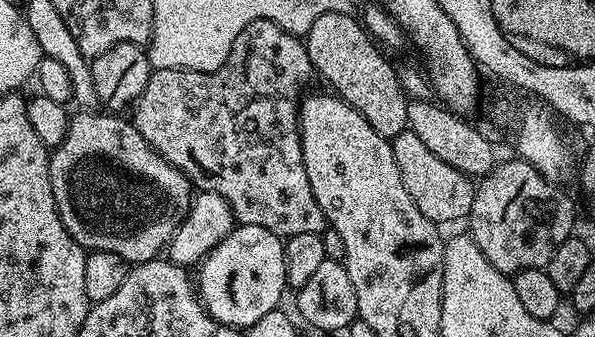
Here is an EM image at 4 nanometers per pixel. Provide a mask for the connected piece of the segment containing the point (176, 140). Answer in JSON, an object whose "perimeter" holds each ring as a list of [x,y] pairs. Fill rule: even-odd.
{"perimeter":[[[256,20],[252,24],[248,24],[248,28],[244,28],[244,32],[240,32],[240,36],[236,36],[228,60],[212,74],[205,74],[199,70],[154,70],[144,92],[133,107],[132,121],[134,127],[140,132],[140,136],[144,136],[146,143],[165,162],[175,166],[190,181],[191,187],[197,188],[199,191],[207,190],[224,199],[234,213],[235,223],[243,226],[256,224],[256,228],[268,228],[268,232],[272,232],[283,240],[292,236],[321,234],[323,230],[327,229],[328,223],[320,204],[316,204],[316,196],[312,196],[312,188],[308,184],[308,172],[304,168],[302,159],[302,136],[298,133],[298,112],[300,99],[304,94],[302,89],[309,84],[310,78],[314,77],[314,65],[308,60],[305,41],[299,35],[289,34],[287,30],[280,28],[274,22]]]}

